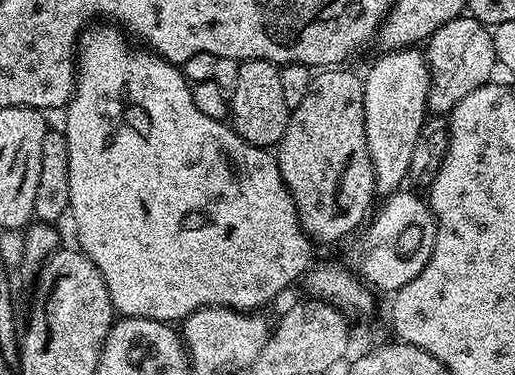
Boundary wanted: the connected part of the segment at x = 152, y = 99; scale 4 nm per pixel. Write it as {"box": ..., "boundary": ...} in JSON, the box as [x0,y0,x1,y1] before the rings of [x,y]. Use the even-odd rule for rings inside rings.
{"box":[65,24,313,324],"boundary":[[[95,24],[83,31],[77,47],[75,95],[65,107],[69,144],[69,218],[75,221],[78,249],[97,264],[109,288],[111,302],[124,318],[148,318],[168,324],[178,323],[202,306],[228,306],[230,310],[255,312],[266,302],[275,302],[278,293],[299,278],[302,279],[313,265],[313,243],[301,228],[297,208],[279,171],[279,159],[270,149],[249,144],[226,121],[209,120],[193,104],[191,86],[176,63],[167,62],[157,53],[127,43],[128,35],[115,24]]]}

